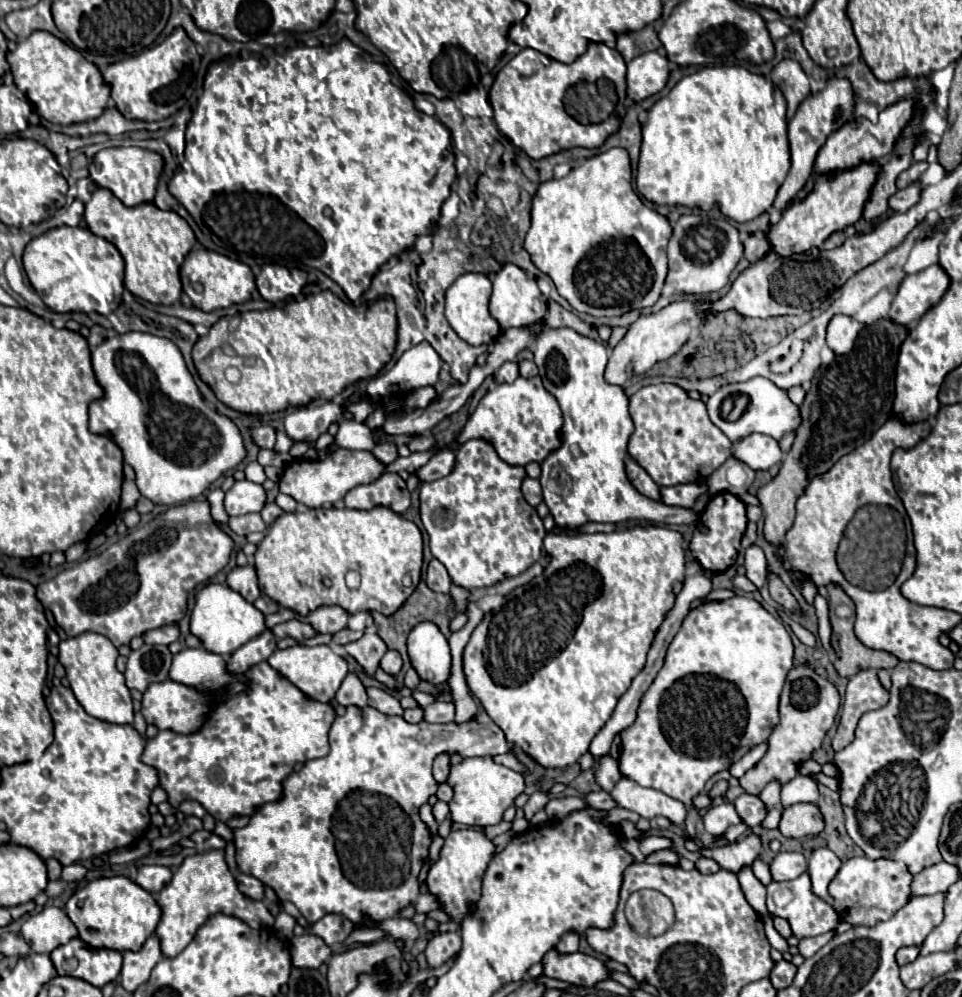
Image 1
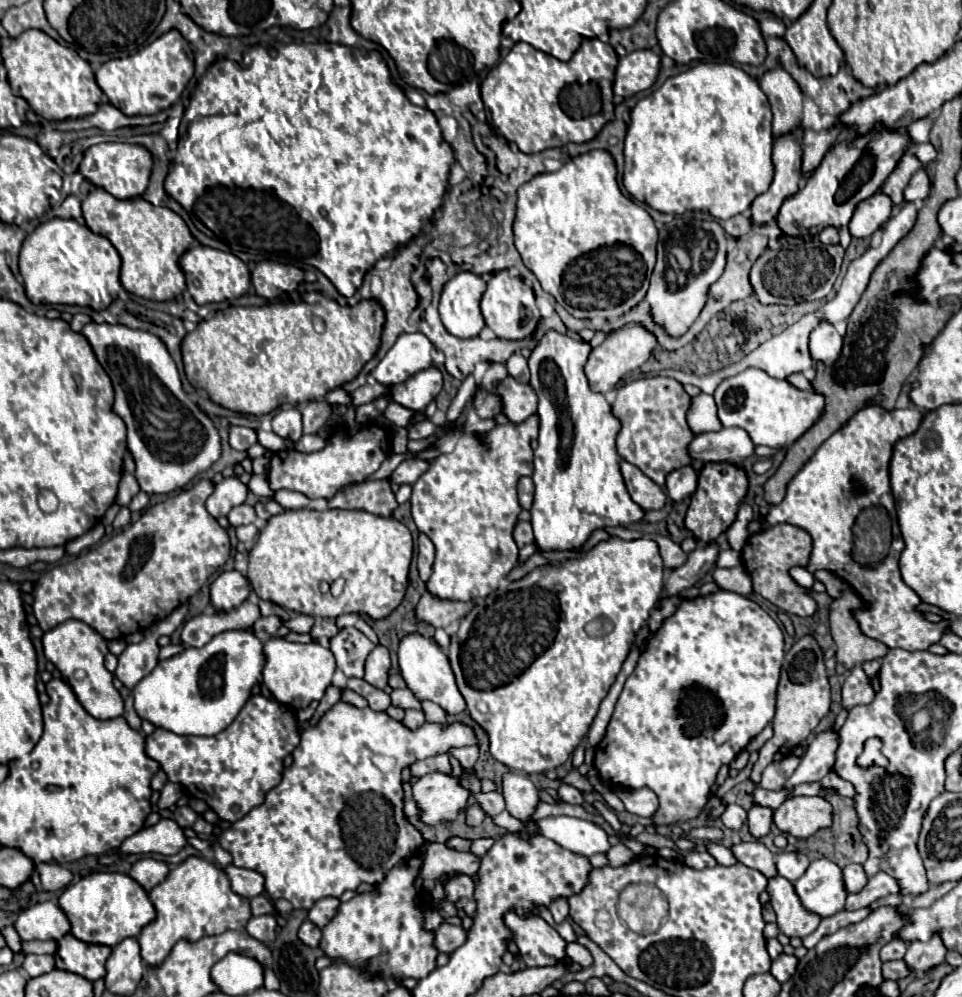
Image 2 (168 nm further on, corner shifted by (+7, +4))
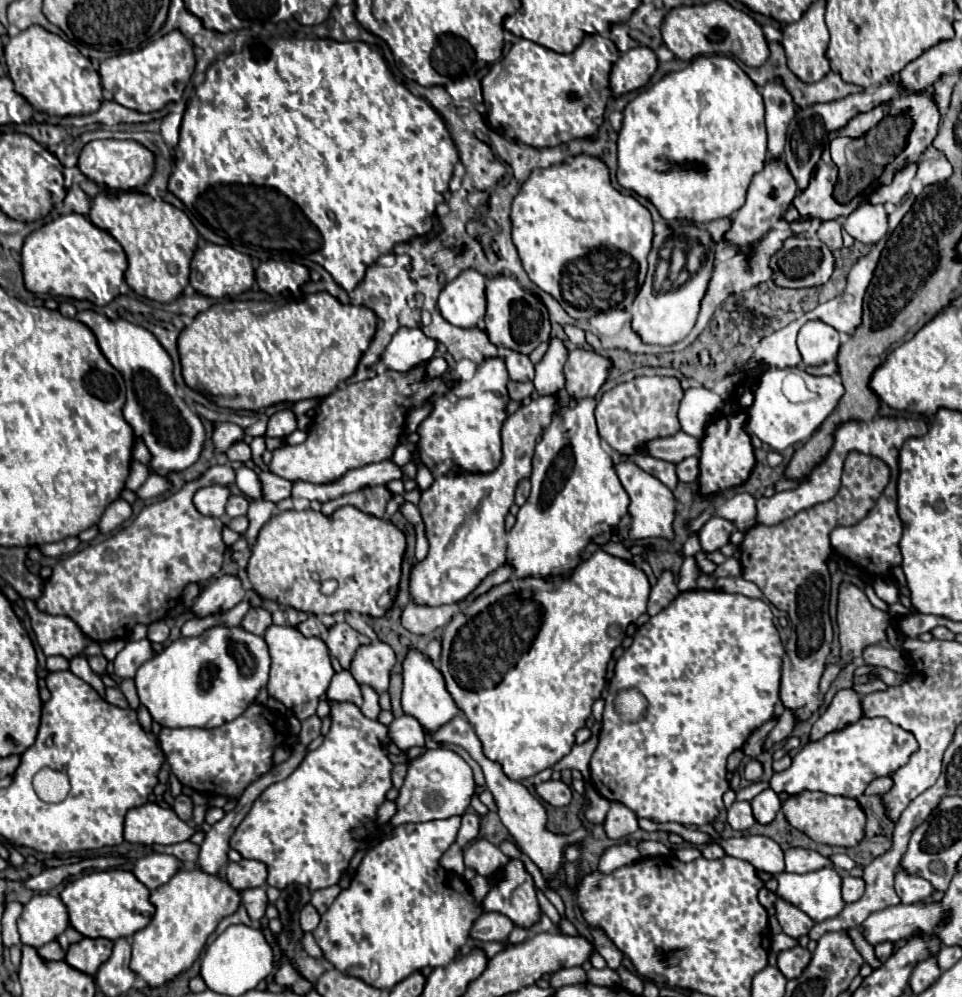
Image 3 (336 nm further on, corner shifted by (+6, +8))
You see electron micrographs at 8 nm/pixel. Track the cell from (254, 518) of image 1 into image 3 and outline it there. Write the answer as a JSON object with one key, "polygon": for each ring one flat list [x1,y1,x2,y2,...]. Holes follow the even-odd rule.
{"polygon":[[229,496,229,502,227,502,227,516,229,518,235,518,235,516,245,516,247,514,247,498,245,496]]}

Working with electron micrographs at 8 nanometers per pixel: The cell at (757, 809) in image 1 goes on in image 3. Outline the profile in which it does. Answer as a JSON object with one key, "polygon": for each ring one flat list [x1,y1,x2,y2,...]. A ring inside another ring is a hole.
{"polygon":[[865,718,845,726,843,730,829,732,825,738,813,742,809,740,795,756,787,770,775,772,771,778,771,788,779,794,781,790,789,794,799,794,803,790,819,790,825,794,851,796,857,798,865,788,881,776,893,776,893,770,905,766,911,754,917,752,917,740,901,726,889,722,887,718]]}

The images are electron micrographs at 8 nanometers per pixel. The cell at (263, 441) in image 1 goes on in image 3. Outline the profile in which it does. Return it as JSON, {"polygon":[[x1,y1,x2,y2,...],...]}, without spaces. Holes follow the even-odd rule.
{"polygon":[[225,422,225,424,215,424,215,430,213,430,213,446,215,446,215,454,221,454,221,452,227,452,229,446,233,446,235,442,241,442,243,440,243,430,237,426,237,424,231,424,231,422]]}

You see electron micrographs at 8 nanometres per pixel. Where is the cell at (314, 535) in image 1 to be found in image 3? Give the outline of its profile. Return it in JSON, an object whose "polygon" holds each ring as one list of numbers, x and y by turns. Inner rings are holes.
{"polygon":[[343,506,339,510,335,510,331,516,323,516,321,512,315,512,315,510,289,510,289,512,281,512,277,516,273,516,261,530,259,530,259,536,251,548,251,558,249,558,249,564,247,564,247,574,249,574,249,580,251,580,251,586,253,590,261,596,261,598,267,598,267,600,273,600,281,606,291,606,295,610,303,610,303,612,309,612,309,614,335,614,335,612,349,612,349,610,355,610,359,614,367,614,367,616,383,616,393,600,395,600,395,594,397,594,397,586,399,586,399,576,401,576,401,560,403,560,403,552,405,552,405,536,403,532,391,524,389,520,381,520,381,518,375,518,375,516,369,516,361,510,357,510,355,506],[313,572,319,574,319,578,335,578,337,580,337,590,331,594,331,596,323,596,319,592,319,584,313,580]]}

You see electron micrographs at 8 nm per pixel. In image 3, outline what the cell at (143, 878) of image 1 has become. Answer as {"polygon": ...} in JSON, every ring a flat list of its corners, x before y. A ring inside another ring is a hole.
{"polygon":[[149,854,149,856,143,856,135,862,135,868,133,868,133,874,149,888,149,890,155,890,157,886,163,886,167,884,173,874,177,874,179,870,179,860,175,856,169,856,169,854]]}

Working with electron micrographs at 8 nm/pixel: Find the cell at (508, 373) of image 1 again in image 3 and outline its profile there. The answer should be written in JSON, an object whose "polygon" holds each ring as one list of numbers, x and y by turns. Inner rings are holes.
{"polygon":[[487,358,467,382,457,382,447,392,431,400,431,414,419,424,419,460,433,472,451,460,451,468,467,474,487,474,501,464,501,426,507,418,509,374,503,358]]}

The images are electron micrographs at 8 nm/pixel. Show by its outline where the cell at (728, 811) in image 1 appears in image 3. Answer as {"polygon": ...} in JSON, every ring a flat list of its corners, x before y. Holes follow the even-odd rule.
{"polygon":[[735,800,733,806,727,810,727,820,733,830,749,830,755,824,751,802]]}

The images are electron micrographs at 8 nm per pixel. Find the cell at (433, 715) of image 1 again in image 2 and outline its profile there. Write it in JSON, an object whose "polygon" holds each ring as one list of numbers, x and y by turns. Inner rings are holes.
{"polygon":[[406,710,406,716,404,716,404,724,408,728,418,728,426,722,426,714,424,710]]}

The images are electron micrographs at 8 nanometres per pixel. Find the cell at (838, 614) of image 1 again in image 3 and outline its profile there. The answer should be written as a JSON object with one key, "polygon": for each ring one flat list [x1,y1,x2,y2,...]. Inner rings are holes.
{"polygon":[[843,582,839,588,839,610,837,610,837,624,839,624,839,642,841,642,841,658,843,660,857,660,861,658,861,652,871,646,885,640,885,628,891,622,891,614,885,614,883,610,871,606,869,598,861,588,855,584]]}

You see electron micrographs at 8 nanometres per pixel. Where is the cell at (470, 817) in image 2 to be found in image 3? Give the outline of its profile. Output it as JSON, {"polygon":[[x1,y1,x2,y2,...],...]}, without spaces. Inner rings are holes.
{"polygon":[[463,814,461,816,461,828,457,834,457,844,461,848,465,848,467,844,471,844,479,834,479,816,477,814]]}

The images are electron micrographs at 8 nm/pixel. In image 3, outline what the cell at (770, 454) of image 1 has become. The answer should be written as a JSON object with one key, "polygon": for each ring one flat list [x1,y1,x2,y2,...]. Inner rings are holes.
{"polygon":[[677,432,669,438,655,438,653,442,645,442,645,454,679,464,689,456,701,454,701,438,693,438,685,432]]}

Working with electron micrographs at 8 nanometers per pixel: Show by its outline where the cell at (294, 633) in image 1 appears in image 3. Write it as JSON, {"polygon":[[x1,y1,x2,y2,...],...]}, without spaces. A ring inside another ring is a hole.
{"polygon":[[251,608,245,614,245,618,241,620,241,628,249,630,251,634,257,634,257,636,263,636,269,626,271,626,271,614,263,608]]}

